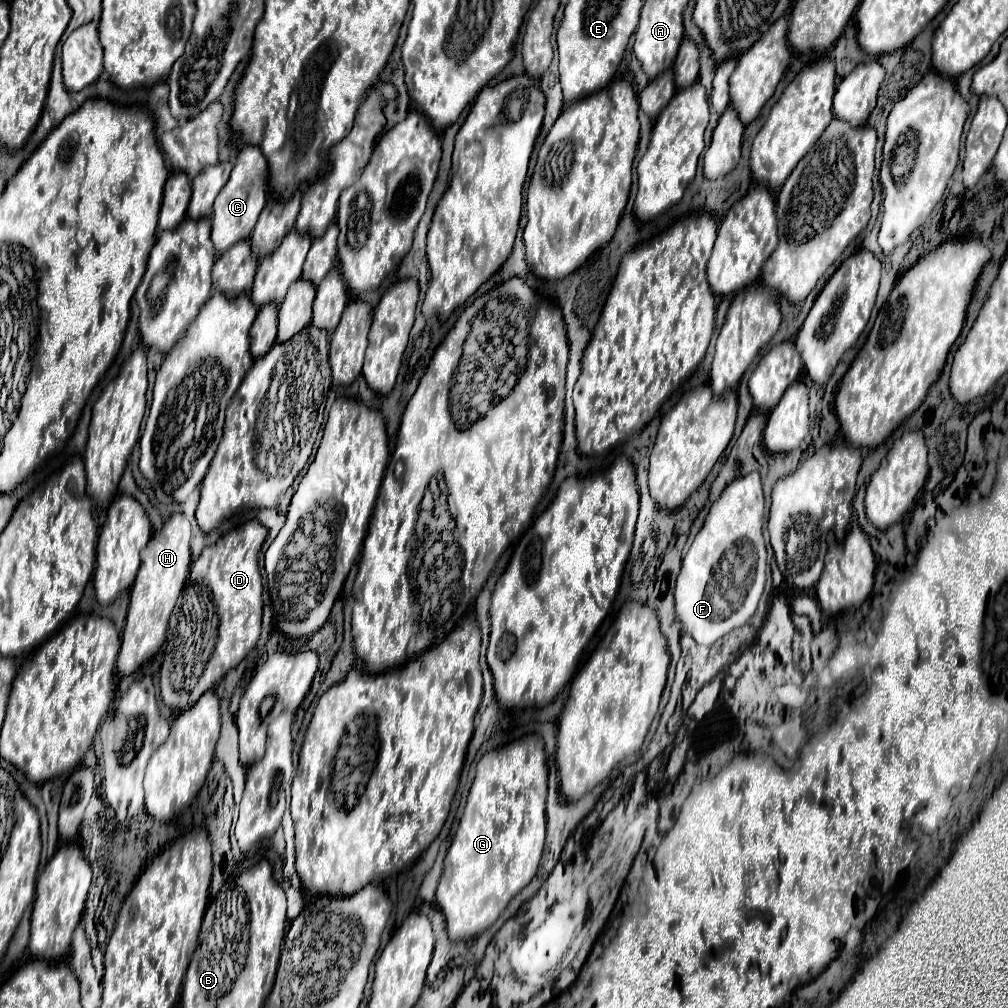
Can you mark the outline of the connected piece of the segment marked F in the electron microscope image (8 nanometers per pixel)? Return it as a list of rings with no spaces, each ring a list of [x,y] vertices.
[[[748,473],[728,483],[716,505],[712,505],[706,515],[704,527],[682,561],[674,591],[676,621],[698,645],[712,645],[728,631],[746,625],[754,615],[766,583],[768,553],[762,525],[764,491],[758,473]]]

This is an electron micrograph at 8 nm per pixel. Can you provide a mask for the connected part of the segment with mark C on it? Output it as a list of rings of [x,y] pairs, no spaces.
[[[252,145],[240,147],[238,161],[232,169],[232,175],[214,203],[212,243],[218,255],[226,253],[236,241],[250,237],[264,203],[266,203],[266,159],[258,147]]]

